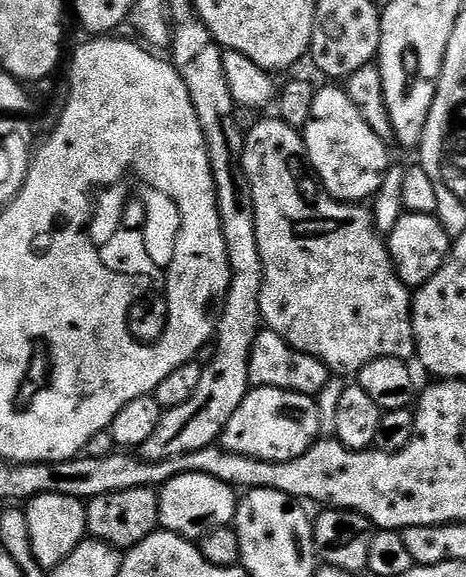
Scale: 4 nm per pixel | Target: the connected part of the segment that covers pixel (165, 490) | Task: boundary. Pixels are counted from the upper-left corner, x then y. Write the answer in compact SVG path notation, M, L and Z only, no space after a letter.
M184 473L159 489L159 525L166 533L200 539L219 527L230 527L237 519L238 490L227 483L219 483L211 475Z

